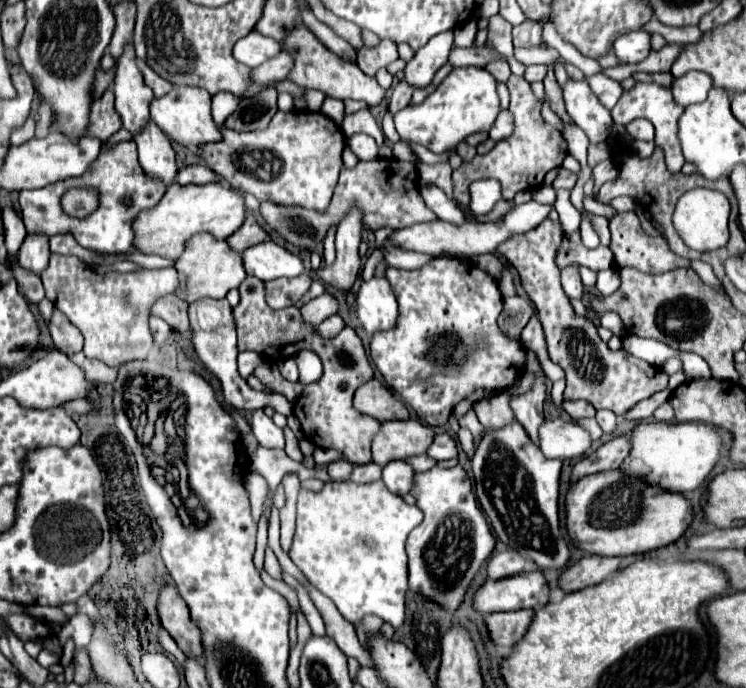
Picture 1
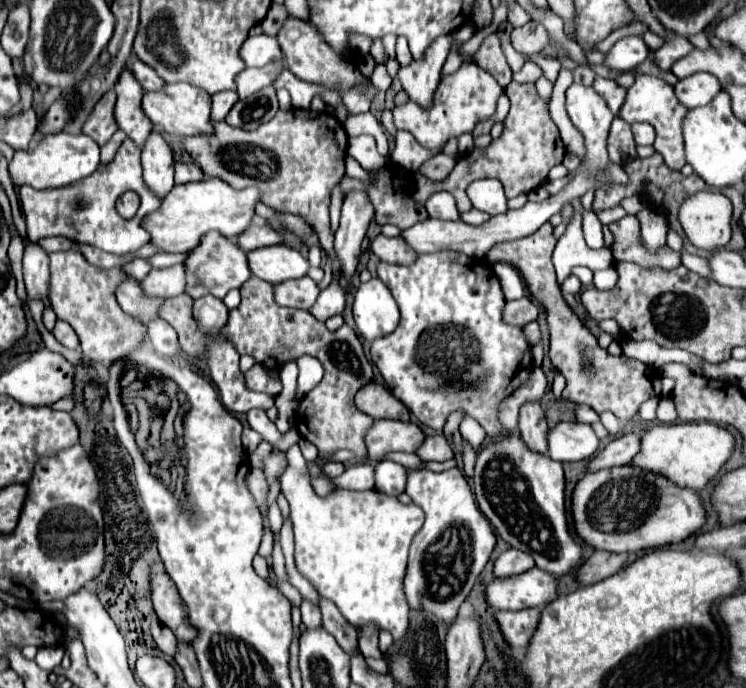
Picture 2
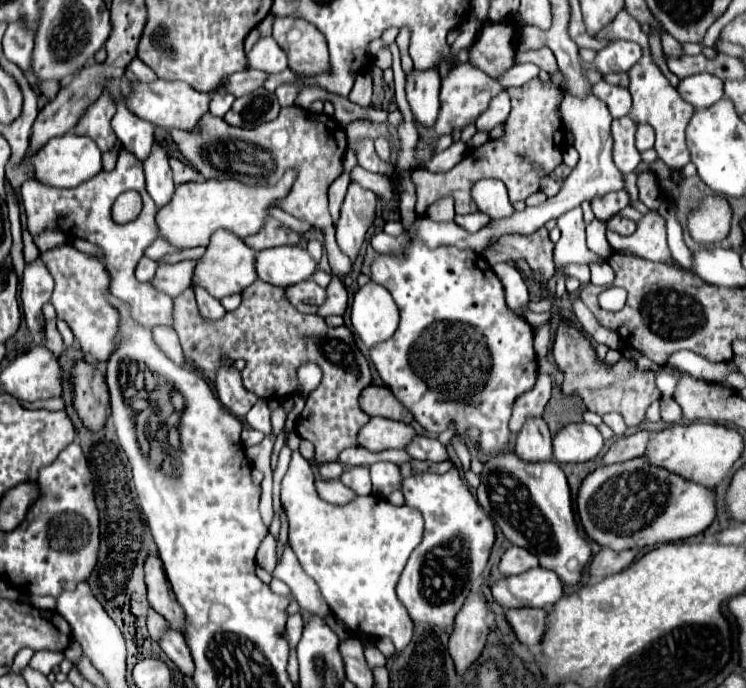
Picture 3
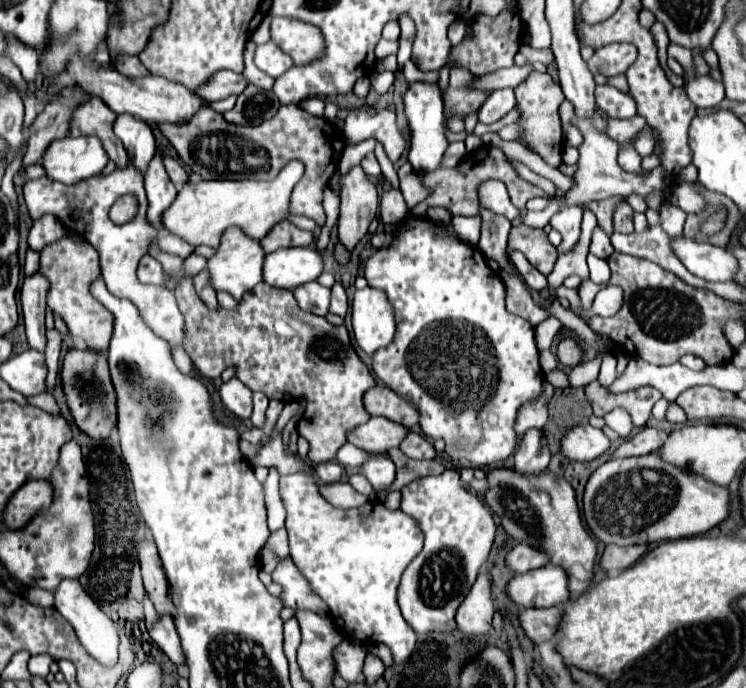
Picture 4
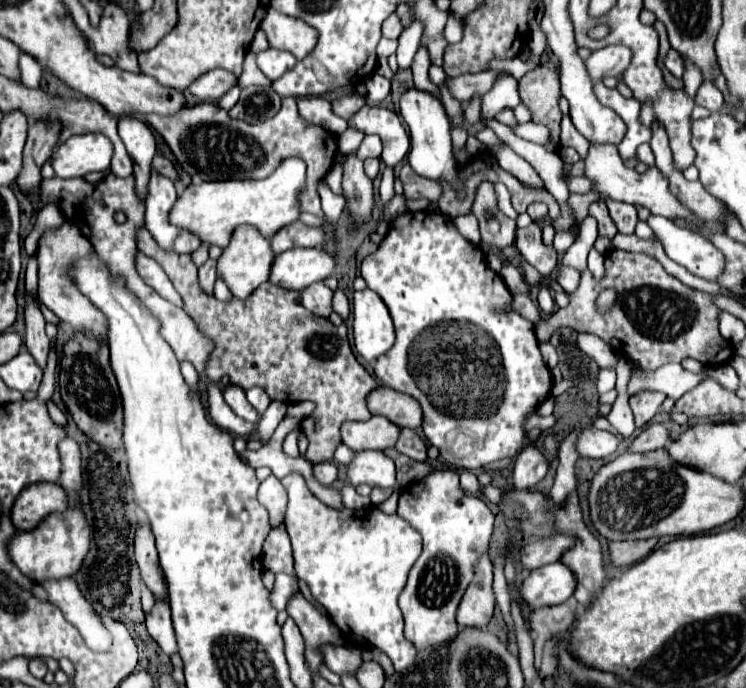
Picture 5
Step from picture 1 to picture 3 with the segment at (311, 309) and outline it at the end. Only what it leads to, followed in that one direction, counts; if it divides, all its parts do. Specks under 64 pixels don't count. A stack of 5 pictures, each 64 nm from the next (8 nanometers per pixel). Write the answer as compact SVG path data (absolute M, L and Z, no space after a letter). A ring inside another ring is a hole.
M298 106L282 108L278 118L264 122L256 128L236 128L226 124L222 118L206 114L194 132L170 130L170 136L178 144L186 160L204 176L218 180L240 180L242 184L276 184L286 170L296 170L298 176L286 198L278 200L278 208L306 220L322 232L322 242L332 268L332 282L326 286L326 300L318 314L342 316L346 312L348 294L340 282L340 276L350 272L350 260L340 252L334 240L334 224L328 212L328 188L344 172L344 152L348 148L344 128L332 118L302 110ZM198 134L198 136L194 136Z

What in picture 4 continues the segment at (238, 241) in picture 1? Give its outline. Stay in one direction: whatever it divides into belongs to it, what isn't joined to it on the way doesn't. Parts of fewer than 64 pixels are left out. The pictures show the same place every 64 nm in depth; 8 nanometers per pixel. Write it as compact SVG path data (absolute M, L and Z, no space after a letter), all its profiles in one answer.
M288 220L274 224L274 230L270 230L262 240L260 240L264 252L274 252L278 248L290 248L290 246L312 246L314 244L314 234L296 228Z

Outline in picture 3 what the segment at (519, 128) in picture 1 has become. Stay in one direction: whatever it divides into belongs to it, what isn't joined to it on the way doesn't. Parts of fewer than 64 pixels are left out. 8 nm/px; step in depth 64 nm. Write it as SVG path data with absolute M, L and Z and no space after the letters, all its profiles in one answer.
M538 78L518 88L508 88L506 92L512 100L512 110L504 122L504 136L490 140L480 148L470 148L466 156L446 174L432 174L422 168L410 172L410 178L416 186L418 216L424 216L428 204L436 202L442 196L452 196L456 200L456 214L476 212L474 200L470 198L470 188L480 178L500 178L508 188L510 202L526 200L530 194L536 194L540 190L540 180L562 164L566 140L562 122L556 116L556 104L562 100L562 92L554 84L544 86Z

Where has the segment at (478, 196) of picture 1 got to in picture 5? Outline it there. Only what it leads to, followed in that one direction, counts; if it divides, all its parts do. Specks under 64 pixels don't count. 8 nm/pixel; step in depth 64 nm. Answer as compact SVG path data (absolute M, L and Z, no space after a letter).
M494 182L494 192L496 192L496 204L498 204L498 208L500 208L508 218L516 220L518 212L516 212L516 210L512 208L512 204L510 204L510 192L506 190L506 186L504 186L502 182Z

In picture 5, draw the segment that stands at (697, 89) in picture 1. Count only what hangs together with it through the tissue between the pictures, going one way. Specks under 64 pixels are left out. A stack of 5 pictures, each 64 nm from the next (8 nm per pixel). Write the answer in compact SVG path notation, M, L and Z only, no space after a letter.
M706 80L700 84L696 96L694 96L694 102L698 106L704 106L708 108L710 112L720 112L722 110L722 104L724 104L724 96L722 92L716 88L716 84L706 84Z

